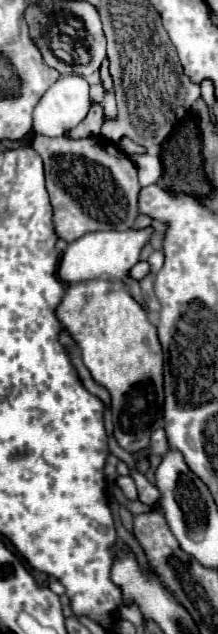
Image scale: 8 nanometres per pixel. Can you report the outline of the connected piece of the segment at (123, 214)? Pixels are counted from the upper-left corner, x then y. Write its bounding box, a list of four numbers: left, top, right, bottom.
[32,135,140,243]

